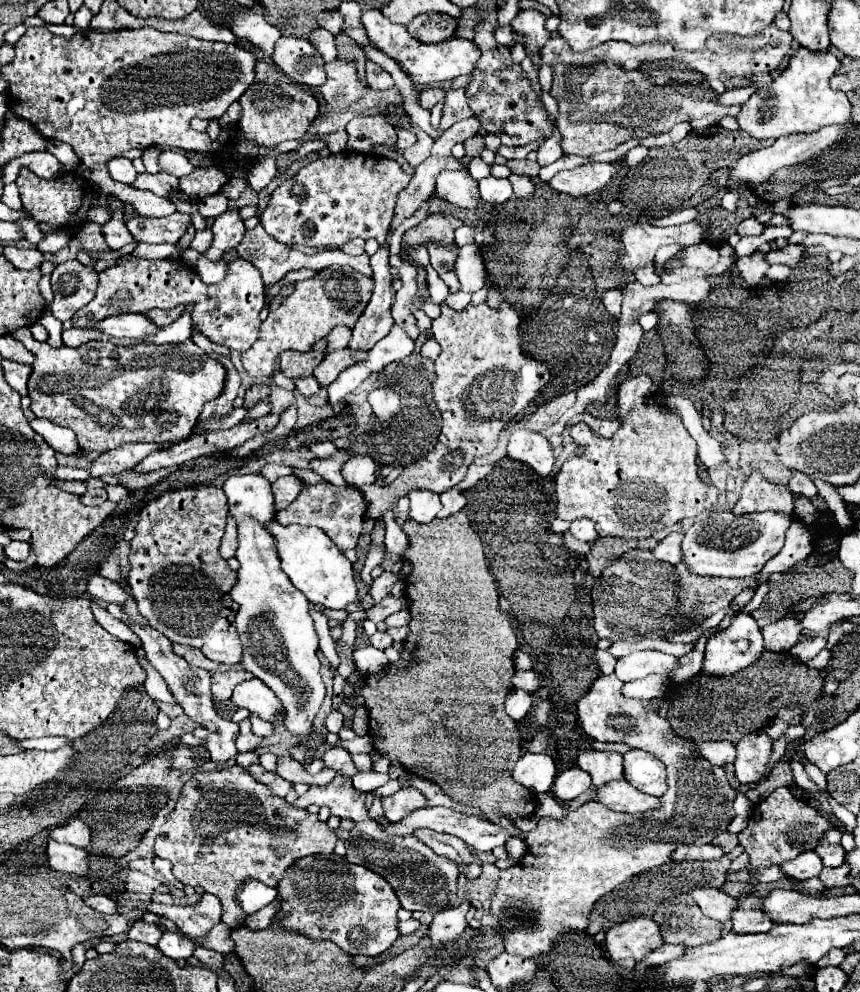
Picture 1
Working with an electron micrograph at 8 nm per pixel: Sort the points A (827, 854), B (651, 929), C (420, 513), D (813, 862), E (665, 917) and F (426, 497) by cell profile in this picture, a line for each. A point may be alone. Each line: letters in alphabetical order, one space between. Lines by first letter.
A
B
C F
D
E

